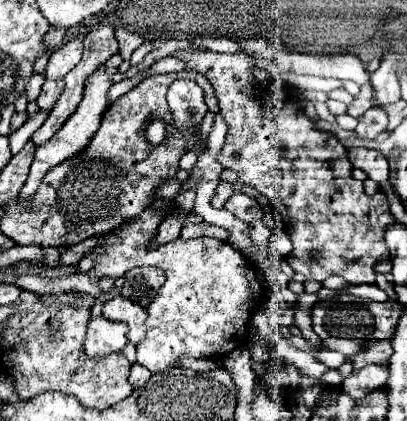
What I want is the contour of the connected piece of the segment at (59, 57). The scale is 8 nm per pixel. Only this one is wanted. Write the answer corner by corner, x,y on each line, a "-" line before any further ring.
78,36
70,40
68,44
56,48
46,66
46,78
50,80
62,80
82,58
82,48
84,48
84,36

